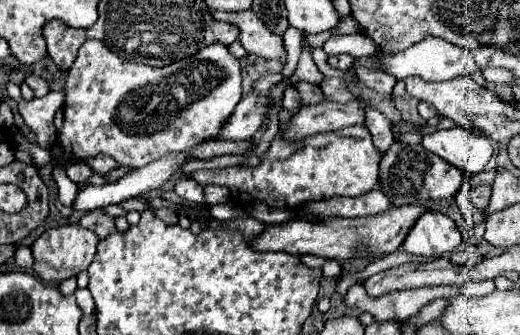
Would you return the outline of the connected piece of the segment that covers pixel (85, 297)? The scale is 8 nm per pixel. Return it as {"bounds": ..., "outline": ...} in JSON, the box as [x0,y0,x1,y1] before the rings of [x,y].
{"bounds":[75,289,95,317],"outline":[[[77,289],[77,291],[75,291],[75,297],[77,297],[77,305],[79,305],[81,311],[83,311],[83,317],[93,315],[93,311],[95,311],[95,303],[93,303],[91,293],[89,293],[87,289]]]}

